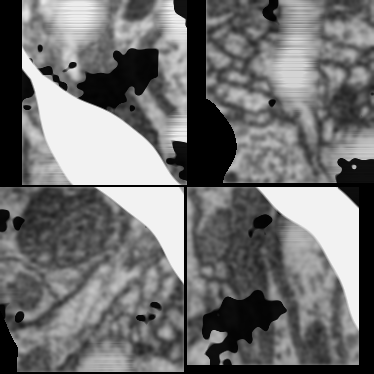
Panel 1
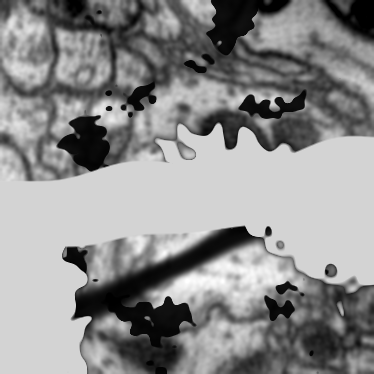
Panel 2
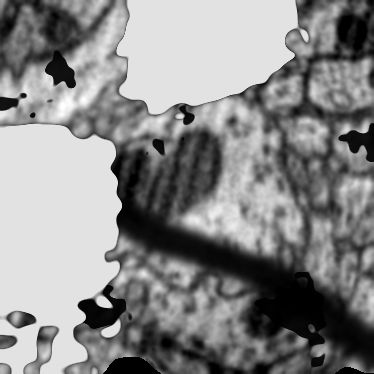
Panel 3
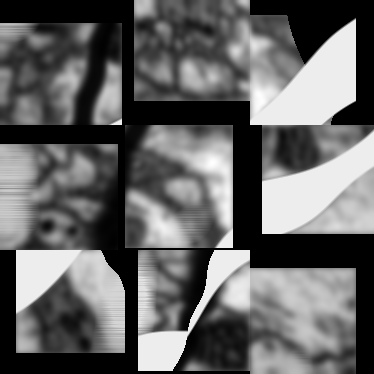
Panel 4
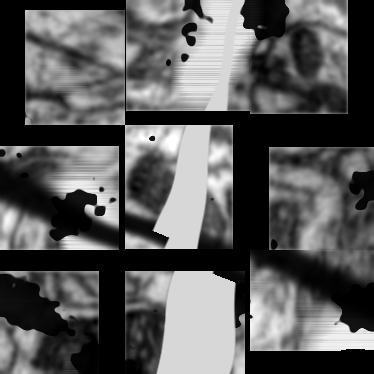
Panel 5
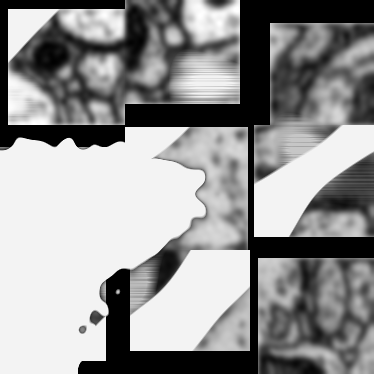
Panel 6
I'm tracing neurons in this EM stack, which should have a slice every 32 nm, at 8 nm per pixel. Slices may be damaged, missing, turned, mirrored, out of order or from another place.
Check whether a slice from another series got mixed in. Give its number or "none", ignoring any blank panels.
1

